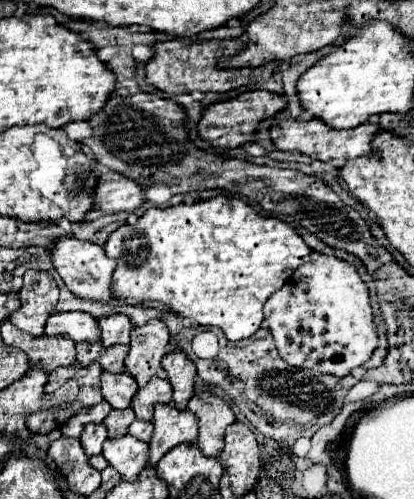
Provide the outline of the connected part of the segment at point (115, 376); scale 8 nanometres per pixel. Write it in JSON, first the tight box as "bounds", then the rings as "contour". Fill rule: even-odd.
{"bounds":[102,373,138,409],"contour":[[[102,373],[102,397],[114,409],[128,409],[134,393],[138,391],[136,381],[126,373]]]}

